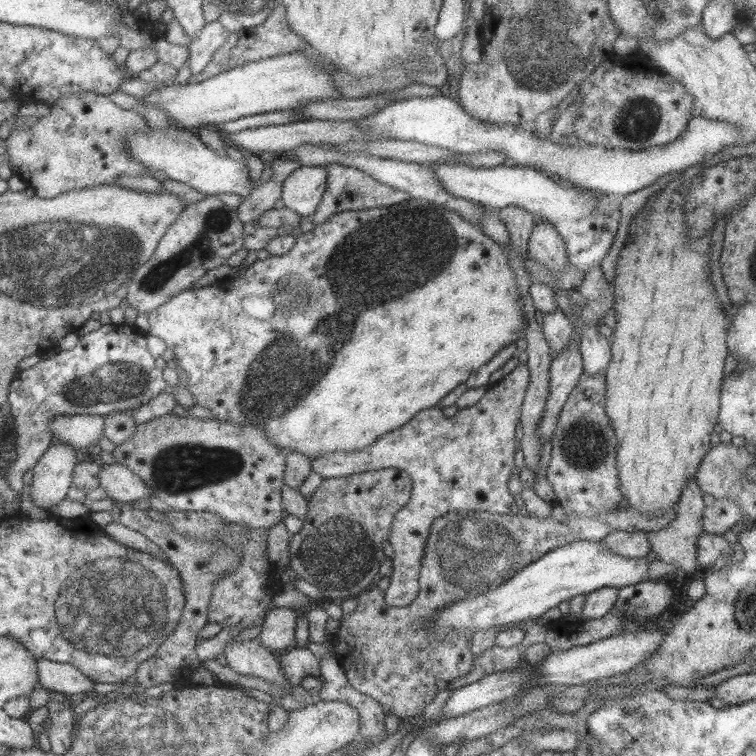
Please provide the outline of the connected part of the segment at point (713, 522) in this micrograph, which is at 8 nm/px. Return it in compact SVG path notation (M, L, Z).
M716 499L712 505L704 507L701 524L704 532L724 535L732 526L743 520L745 514L738 503L726 499Z

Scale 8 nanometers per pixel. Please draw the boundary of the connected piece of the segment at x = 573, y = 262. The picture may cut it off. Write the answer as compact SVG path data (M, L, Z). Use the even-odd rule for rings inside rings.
M450 163L428 165L435 172L444 190L454 198L465 198L497 211L507 206L517 206L527 210L535 218L541 216L549 220L566 243L568 265L584 273L601 266L602 260L612 248L614 232L618 232L620 228L619 198L562 183L530 166L502 164L489 169L475 169Z

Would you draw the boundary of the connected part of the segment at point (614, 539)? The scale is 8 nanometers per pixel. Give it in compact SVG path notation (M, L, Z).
M610 532L602 542L612 552L628 558L642 558L651 550L649 532Z

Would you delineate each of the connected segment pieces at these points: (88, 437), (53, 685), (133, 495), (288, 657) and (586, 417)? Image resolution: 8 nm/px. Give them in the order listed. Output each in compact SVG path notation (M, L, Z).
M59 414L52 421L53 435L82 450L99 444L104 434L106 415Z
M48 659L38 661L38 684L53 692L73 695L94 690L96 683L83 672L68 663Z
M118 462L104 465L99 486L106 490L108 497L123 503L146 500L153 496L151 488L140 477Z
M294 646L276 654L285 677L292 686L298 686L305 676L322 677L321 666L315 654L306 647Z
M582 373L578 384L566 404L560 411L556 428L552 435L552 451L550 463L547 466L547 477L554 487L558 503L563 507L566 516L571 514L593 517L601 512L616 509L618 503L623 499L620 488L620 479L617 467L617 448L619 440L615 437L615 430L610 417L605 410L606 407L606 373L595 375Z

